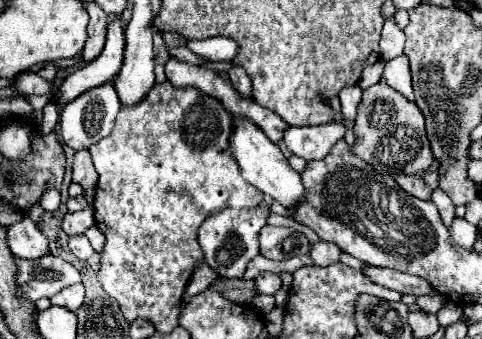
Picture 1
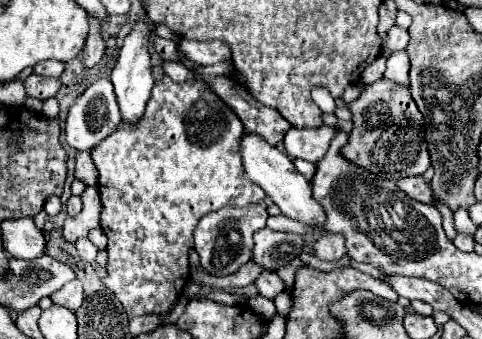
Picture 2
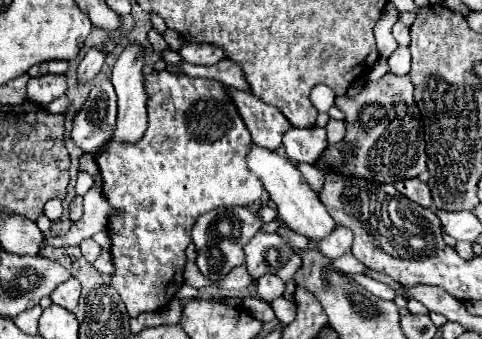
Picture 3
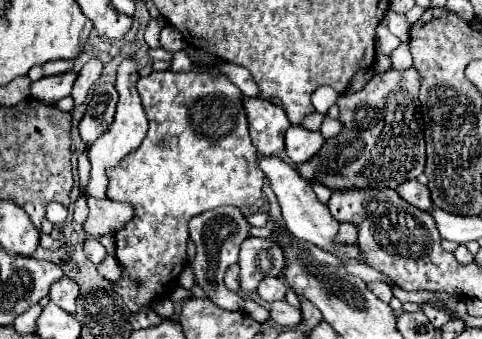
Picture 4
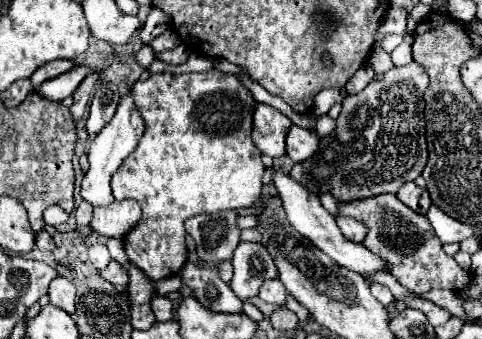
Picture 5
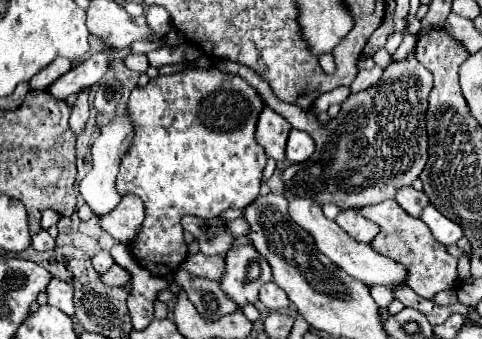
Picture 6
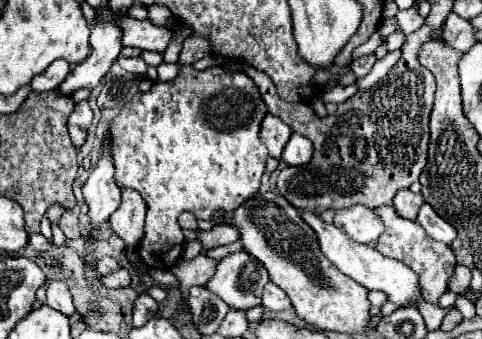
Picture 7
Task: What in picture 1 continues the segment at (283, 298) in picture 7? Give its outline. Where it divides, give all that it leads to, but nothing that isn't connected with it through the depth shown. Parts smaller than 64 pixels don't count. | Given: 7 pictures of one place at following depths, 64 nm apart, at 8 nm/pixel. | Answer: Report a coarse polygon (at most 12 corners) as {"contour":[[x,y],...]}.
{"contour":[[262,272],[256,282],[258,294],[274,296],[282,286],[280,276]]}

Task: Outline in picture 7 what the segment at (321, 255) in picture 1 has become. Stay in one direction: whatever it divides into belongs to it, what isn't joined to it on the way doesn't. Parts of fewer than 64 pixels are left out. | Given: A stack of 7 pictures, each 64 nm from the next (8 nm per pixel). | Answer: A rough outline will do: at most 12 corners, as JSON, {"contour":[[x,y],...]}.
{"contour":[[364,204],[338,210],[334,226],[354,242],[374,244],[380,216]]}

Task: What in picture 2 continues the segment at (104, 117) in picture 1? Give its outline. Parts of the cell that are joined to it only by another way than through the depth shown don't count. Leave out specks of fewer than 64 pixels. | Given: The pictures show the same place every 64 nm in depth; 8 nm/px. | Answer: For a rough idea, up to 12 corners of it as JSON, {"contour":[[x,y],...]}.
{"contour":[[112,82],[92,84],[70,108],[66,142],[90,150],[120,124]]}

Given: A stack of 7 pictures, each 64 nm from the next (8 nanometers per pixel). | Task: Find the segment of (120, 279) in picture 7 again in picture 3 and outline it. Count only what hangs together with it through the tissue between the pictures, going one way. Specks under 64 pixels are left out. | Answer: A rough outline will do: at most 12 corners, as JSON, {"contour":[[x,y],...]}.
{"contour":[[108,250],[94,262],[100,274],[112,276],[112,254]]}

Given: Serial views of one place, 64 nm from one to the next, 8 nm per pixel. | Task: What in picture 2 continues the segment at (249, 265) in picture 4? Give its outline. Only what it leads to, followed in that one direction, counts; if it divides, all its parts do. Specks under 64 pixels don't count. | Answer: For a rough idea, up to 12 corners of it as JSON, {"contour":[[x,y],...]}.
{"contour":[[262,228],[254,234],[252,262],[264,270],[286,266],[304,250],[298,234]]}

